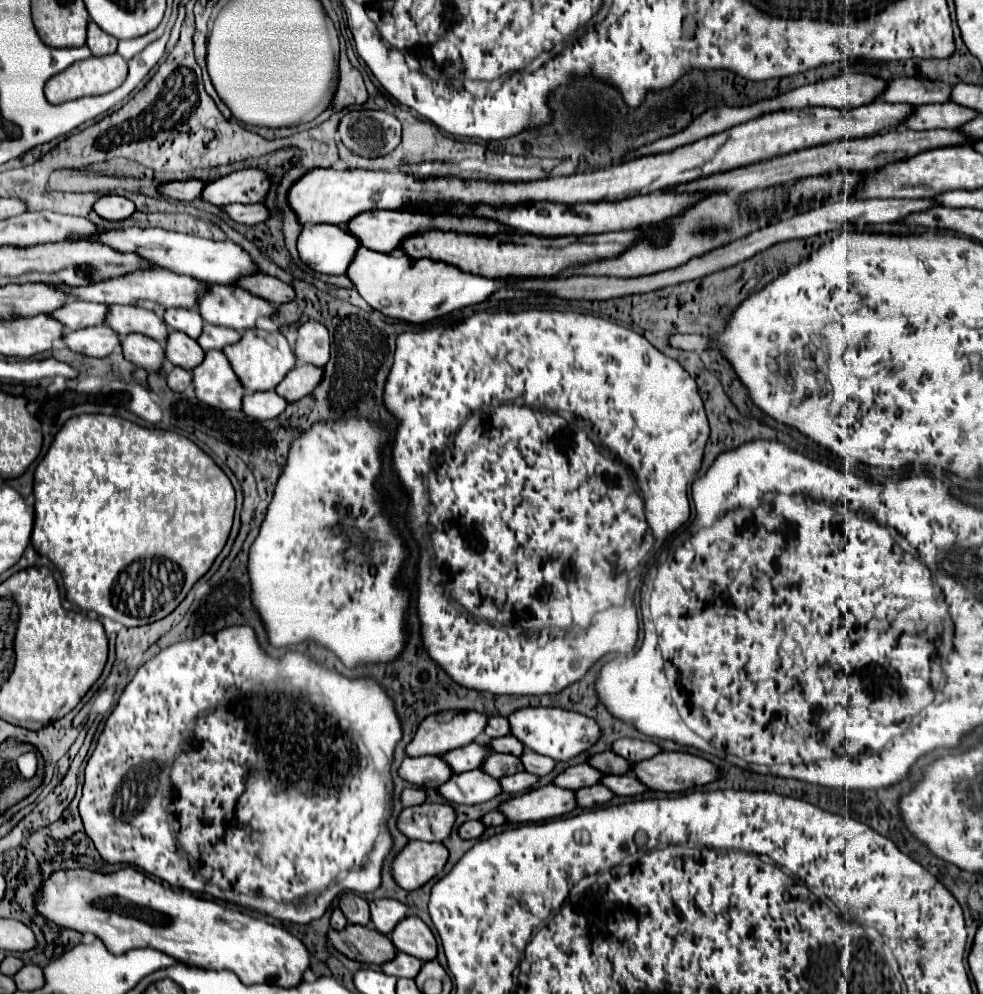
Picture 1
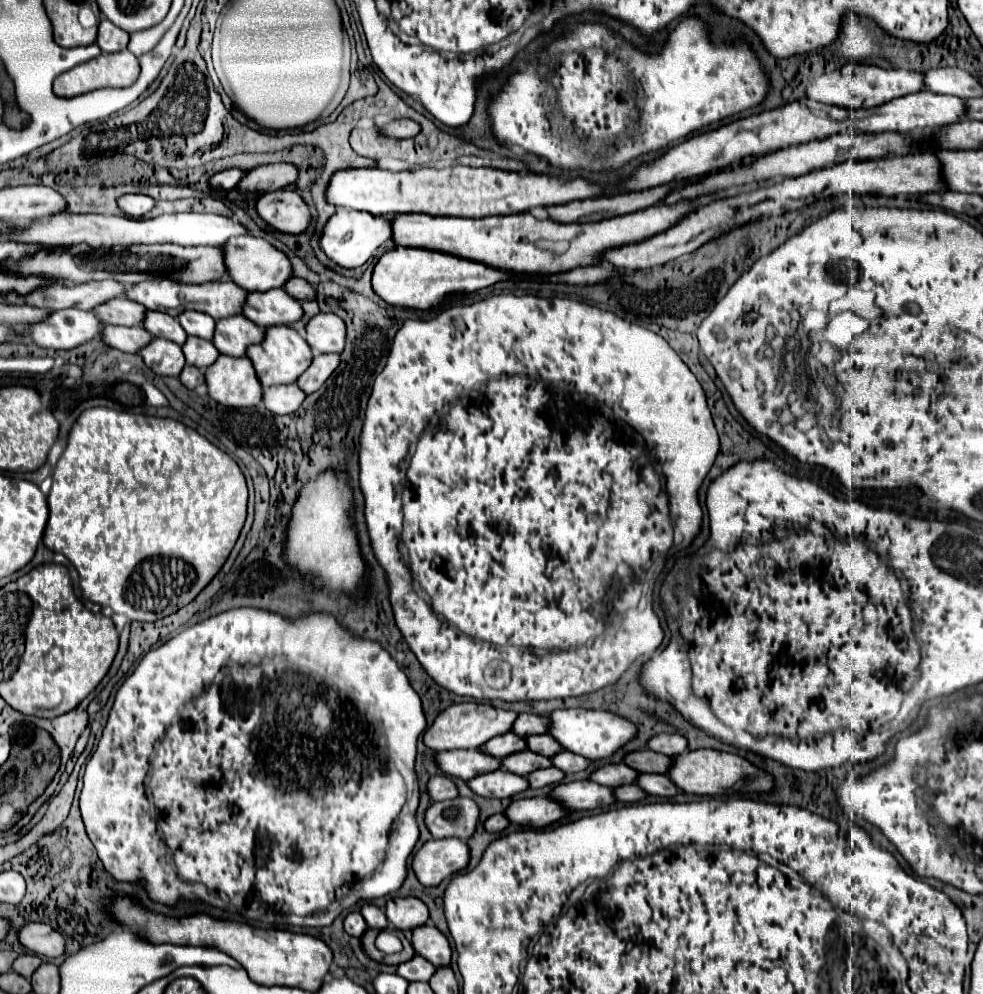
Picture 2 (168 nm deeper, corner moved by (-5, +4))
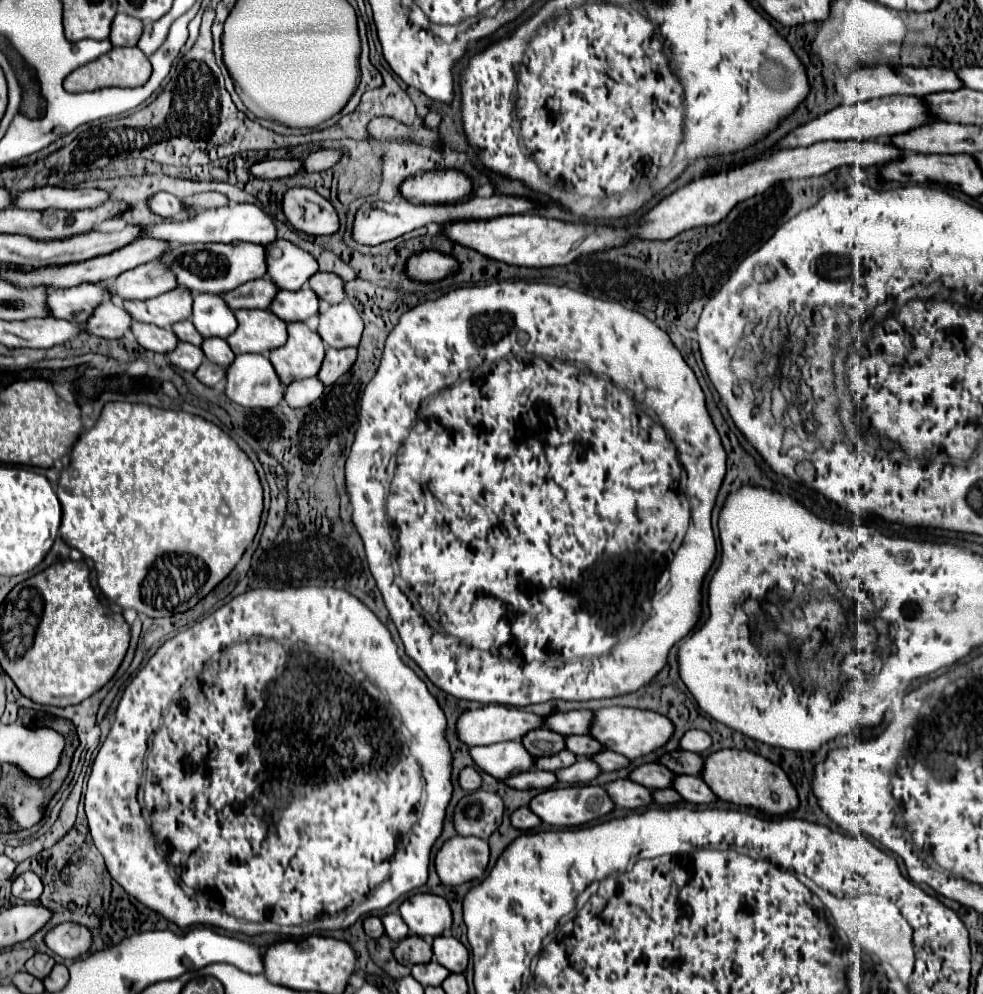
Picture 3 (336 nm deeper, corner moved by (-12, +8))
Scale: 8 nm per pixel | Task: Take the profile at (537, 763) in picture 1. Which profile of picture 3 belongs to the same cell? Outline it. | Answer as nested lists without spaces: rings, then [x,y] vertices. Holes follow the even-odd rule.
[[[601,750],[601,752],[593,754],[593,756],[589,756],[589,760],[593,760],[601,770],[619,770],[619,768],[629,764],[629,760],[625,756],[615,754],[611,750]]]

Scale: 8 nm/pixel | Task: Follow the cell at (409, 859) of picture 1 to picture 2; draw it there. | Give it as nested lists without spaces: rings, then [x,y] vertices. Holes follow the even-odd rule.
[[[460,838],[428,840],[414,856],[414,872],[424,886],[438,886],[444,878],[464,870],[470,862],[470,848]]]

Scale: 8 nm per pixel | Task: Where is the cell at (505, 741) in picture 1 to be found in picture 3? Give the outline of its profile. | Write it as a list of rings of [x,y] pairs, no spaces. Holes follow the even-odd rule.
[[[567,736],[565,738],[565,746],[575,756],[591,756],[591,754],[603,750],[599,746],[599,742],[593,740],[593,738],[589,738],[589,736]]]

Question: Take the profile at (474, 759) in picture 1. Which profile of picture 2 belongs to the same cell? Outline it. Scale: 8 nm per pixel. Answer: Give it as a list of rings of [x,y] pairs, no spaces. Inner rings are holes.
[[[508,732],[506,736],[496,736],[490,742],[486,742],[482,746],[482,750],[490,756],[502,758],[502,756],[510,756],[510,754],[520,752],[520,750],[528,750],[528,746],[526,746],[526,738],[514,736],[514,732]]]

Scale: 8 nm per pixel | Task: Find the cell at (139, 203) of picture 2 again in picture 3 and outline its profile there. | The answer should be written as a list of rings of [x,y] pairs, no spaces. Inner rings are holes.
[[[159,192],[159,194],[151,196],[147,204],[149,204],[151,212],[159,214],[165,220],[175,220],[175,218],[183,218],[183,216],[191,214],[191,210],[183,208],[183,204],[173,194],[167,194],[167,192]]]

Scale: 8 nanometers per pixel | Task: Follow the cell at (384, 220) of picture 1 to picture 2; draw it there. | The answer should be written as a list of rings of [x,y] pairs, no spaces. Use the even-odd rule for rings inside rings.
[[[700,198],[680,200],[676,204],[656,204],[632,214],[588,224],[558,224],[554,220],[538,220],[530,212],[512,216],[488,216],[484,220],[400,214],[392,220],[392,232],[398,246],[440,250],[514,274],[552,276],[580,266],[596,266],[602,262],[604,252],[666,232],[666,228],[676,226],[680,218],[696,212],[698,206]]]

